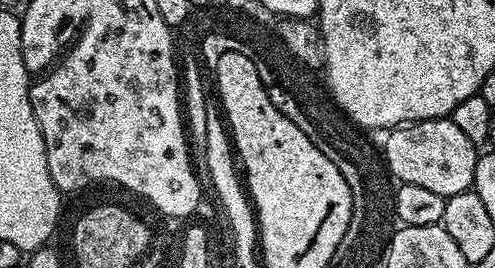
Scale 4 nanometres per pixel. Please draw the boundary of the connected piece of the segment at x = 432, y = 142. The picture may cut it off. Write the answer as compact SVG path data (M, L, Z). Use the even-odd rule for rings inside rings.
M450 117L396 126L386 138L381 154L392 179L418 184L421 188L429 188L429 192L444 196L472 189L477 146L451 122Z

